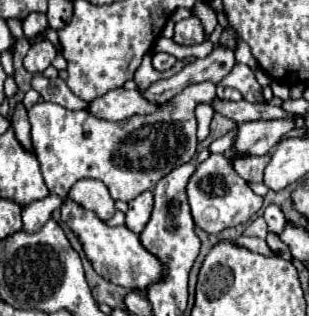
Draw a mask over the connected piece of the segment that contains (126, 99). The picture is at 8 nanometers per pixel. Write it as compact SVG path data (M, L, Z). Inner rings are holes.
M125 88L109 90L87 104L89 114L115 122L127 120L133 114L149 114L157 108L159 104L145 104L145 100L141 100L139 90L125 90Z

